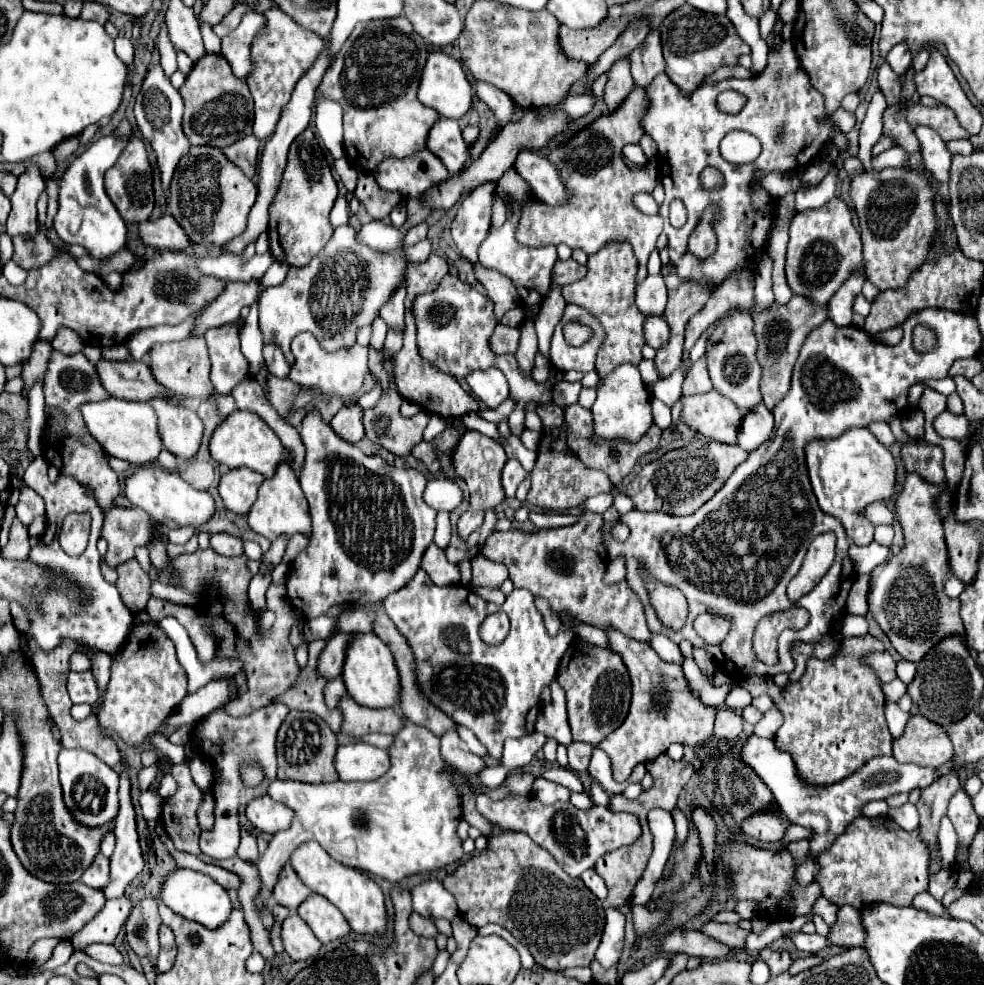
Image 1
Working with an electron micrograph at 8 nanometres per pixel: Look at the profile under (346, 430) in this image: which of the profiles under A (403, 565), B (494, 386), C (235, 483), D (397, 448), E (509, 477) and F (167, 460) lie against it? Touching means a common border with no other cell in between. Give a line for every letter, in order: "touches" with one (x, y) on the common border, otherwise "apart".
A: touches (340, 434)
B: apart
C: apart
D: touches (363, 423)
E: apart
F: apart

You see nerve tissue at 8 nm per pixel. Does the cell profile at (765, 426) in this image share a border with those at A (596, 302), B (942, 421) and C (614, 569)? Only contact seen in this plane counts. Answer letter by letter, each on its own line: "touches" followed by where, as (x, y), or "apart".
A: apart
B: apart
C: apart

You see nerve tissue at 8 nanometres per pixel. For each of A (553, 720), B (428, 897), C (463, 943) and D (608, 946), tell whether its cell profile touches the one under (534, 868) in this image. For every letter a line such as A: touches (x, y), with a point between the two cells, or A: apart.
A: apart
B: touches (451, 894)
C: touches (467, 922)
D: touches (602, 933)

